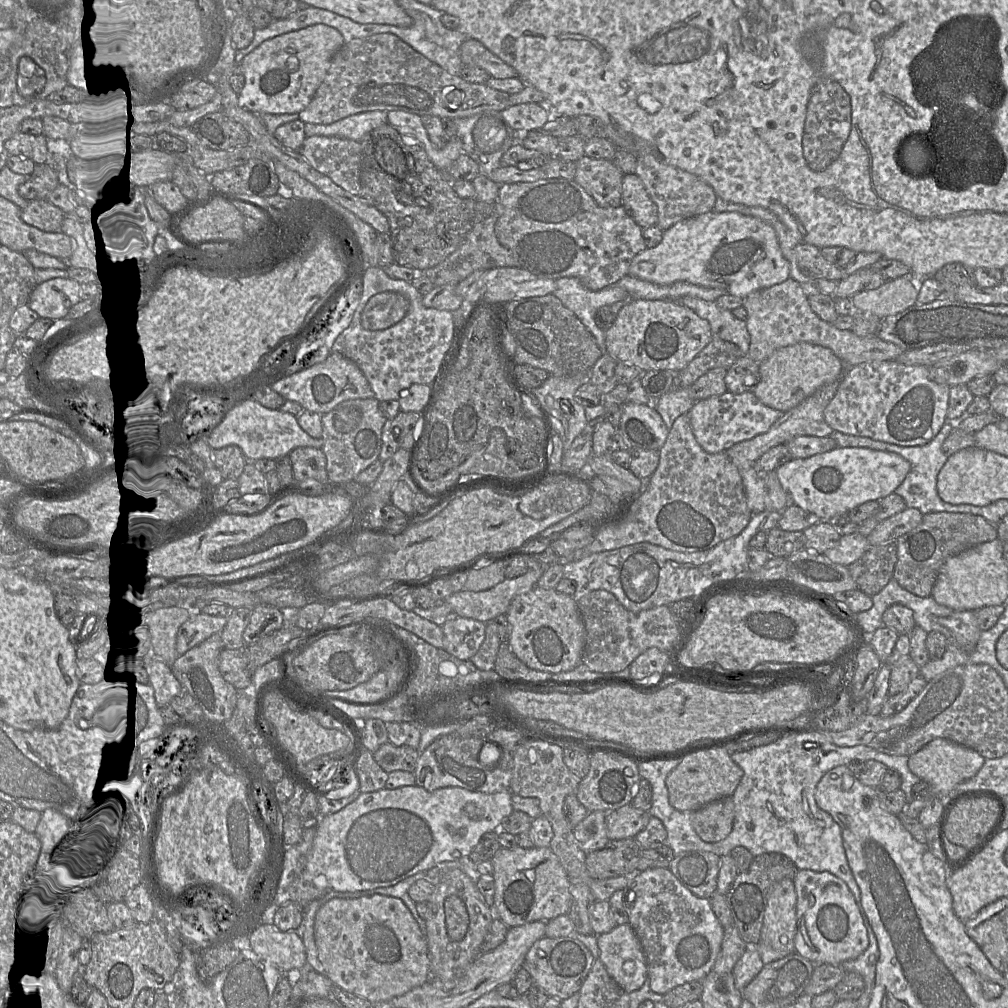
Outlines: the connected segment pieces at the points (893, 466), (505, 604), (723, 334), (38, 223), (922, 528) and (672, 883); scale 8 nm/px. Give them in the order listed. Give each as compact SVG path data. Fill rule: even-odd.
M837 447L808 458L793 458L775 471L783 489L793 503L829 522L845 516L850 510L867 501L883 499L903 482L910 463L893 452L864 447Z
M544 569L528 570L527 573L512 579L504 579L494 587L479 591L461 590L453 592L443 602L452 607L460 617L488 622L495 617L506 614L512 600L533 587L541 577Z
M685 296L681 303L692 309L699 317L709 321L713 336L732 342L747 354L750 347L750 335L745 320L736 318L731 310L719 307L715 301L706 301Z
M47 199L29 200L21 209L22 220L46 232L61 232L65 213Z
M932 512L925 514L921 523L896 540L897 562L893 578L901 587L919 597L931 595L944 562L975 545L998 538L996 526L982 516L969 513Z
M652 868L631 876L631 890L624 889L629 925L634 930L646 957L650 989L664 995L691 981L701 981L713 970L720 953L724 928L712 910L709 899L699 898L685 888L669 868Z

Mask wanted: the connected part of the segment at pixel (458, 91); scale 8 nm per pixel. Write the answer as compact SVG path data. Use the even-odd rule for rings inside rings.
M381 33L344 43L333 56L327 75L312 100L299 112L299 119L304 123L331 124L350 115L368 111L405 111L419 116L432 115L441 119L457 119L486 111L501 112L511 106L526 103L545 104L545 96L532 85L525 85L525 88L517 94L509 94L486 84L469 83L460 76L448 73L397 36Z

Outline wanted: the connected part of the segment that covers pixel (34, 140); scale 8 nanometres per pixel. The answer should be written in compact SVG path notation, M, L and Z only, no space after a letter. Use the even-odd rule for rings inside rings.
M21 130L5 142L9 155L20 155L38 163L47 162L48 138L44 134L29 134Z

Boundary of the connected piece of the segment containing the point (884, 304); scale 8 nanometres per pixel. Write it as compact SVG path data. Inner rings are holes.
M908 274L886 281L879 288L862 291L851 297L859 312L871 313L879 318L898 314L917 303L917 291Z

